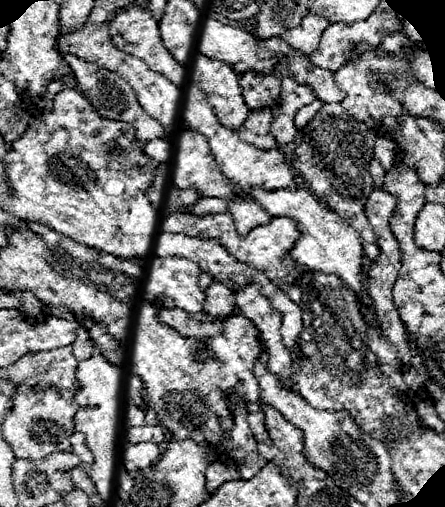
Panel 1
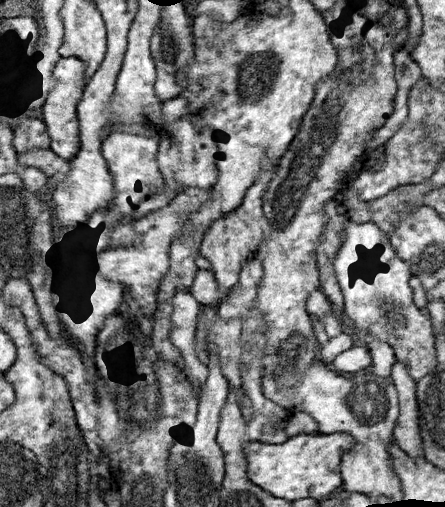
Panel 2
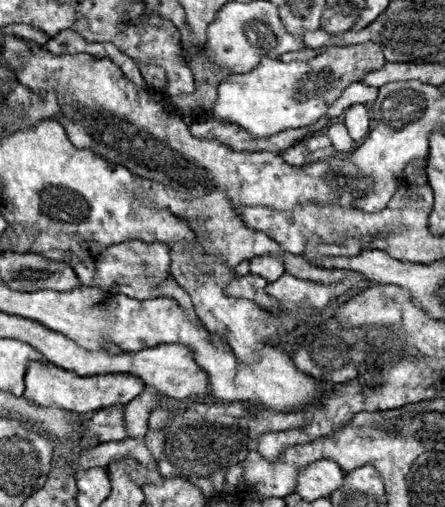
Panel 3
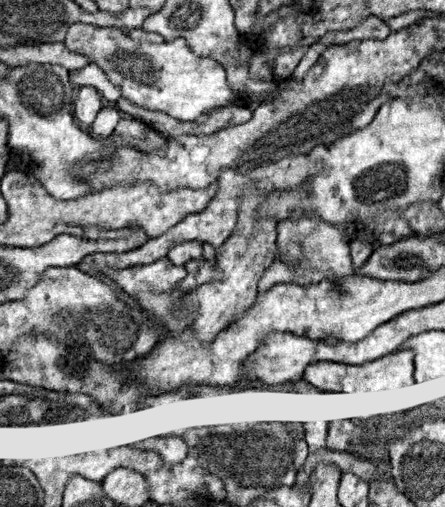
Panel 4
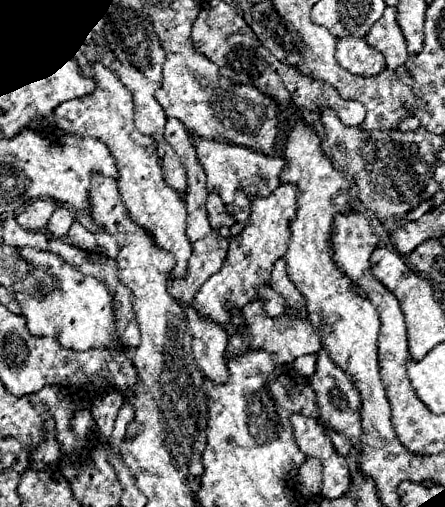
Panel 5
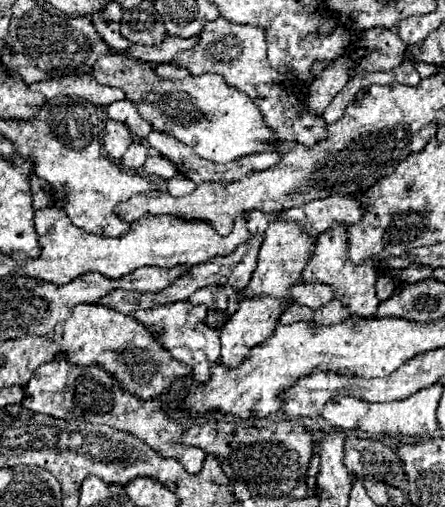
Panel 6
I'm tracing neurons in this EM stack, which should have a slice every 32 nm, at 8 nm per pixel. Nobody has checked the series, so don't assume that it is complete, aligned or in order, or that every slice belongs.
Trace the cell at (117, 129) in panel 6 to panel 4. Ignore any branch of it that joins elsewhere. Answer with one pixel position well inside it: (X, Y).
(88, 105)

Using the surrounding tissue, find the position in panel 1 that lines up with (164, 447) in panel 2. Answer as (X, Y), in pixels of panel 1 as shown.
(352, 404)

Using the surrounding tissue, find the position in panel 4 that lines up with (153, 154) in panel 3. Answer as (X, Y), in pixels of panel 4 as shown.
(286, 136)

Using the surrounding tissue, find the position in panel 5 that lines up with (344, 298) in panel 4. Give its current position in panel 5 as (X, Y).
(335, 328)

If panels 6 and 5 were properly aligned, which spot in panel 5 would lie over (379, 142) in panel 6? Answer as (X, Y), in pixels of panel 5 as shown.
(175, 437)

